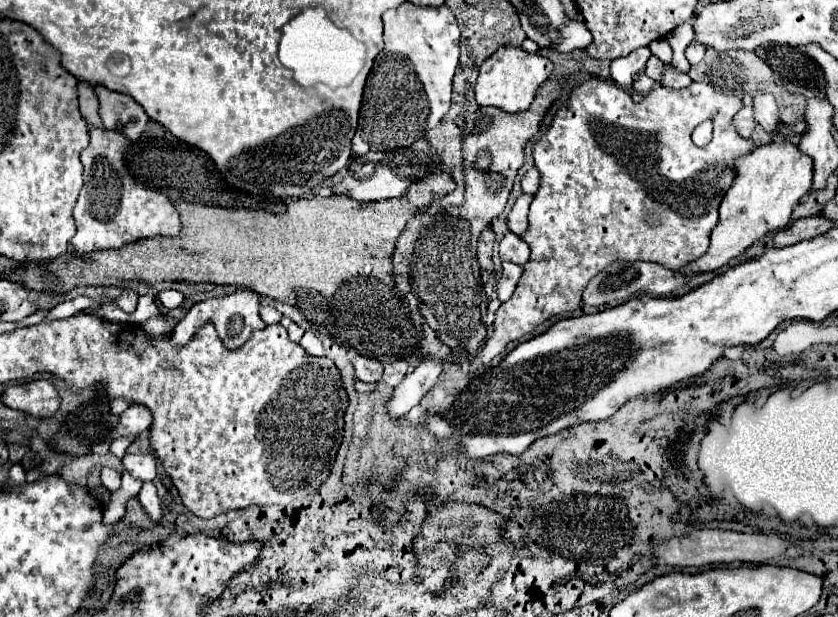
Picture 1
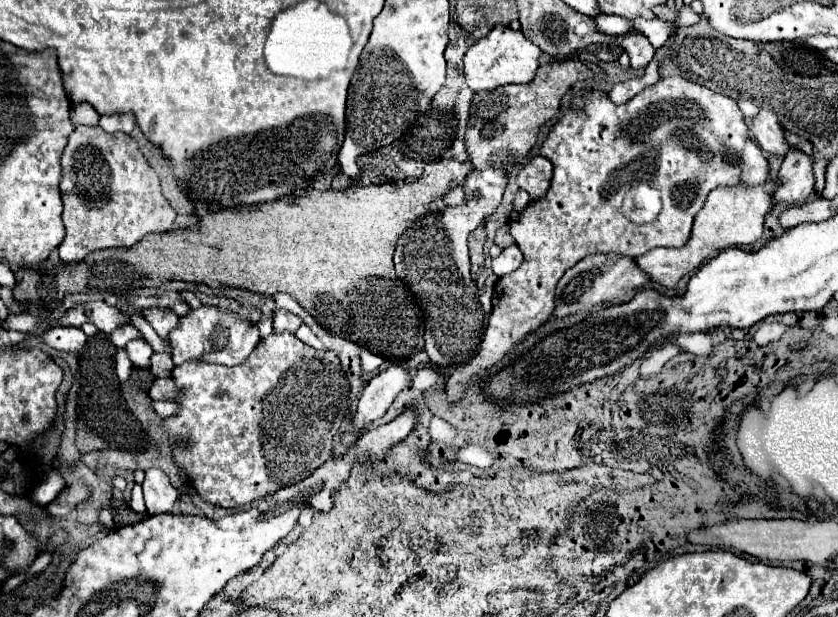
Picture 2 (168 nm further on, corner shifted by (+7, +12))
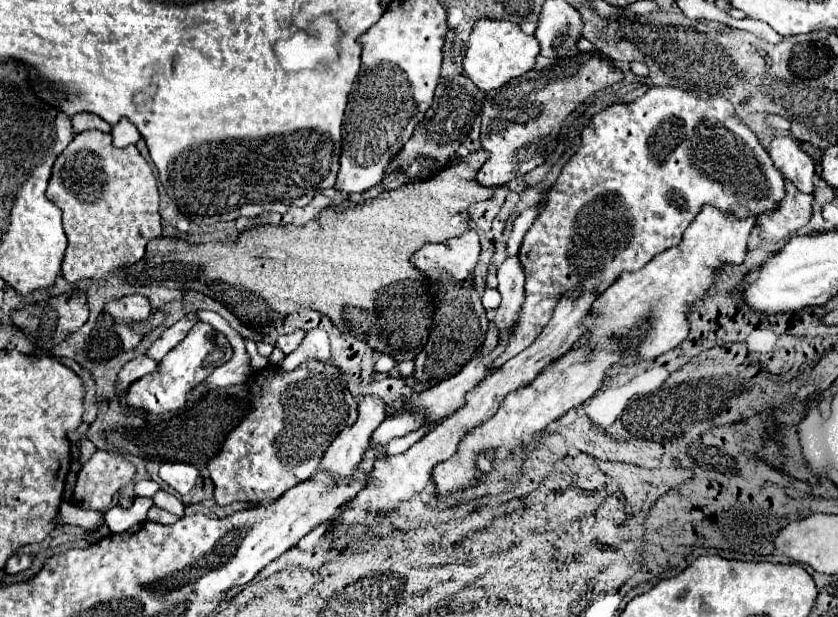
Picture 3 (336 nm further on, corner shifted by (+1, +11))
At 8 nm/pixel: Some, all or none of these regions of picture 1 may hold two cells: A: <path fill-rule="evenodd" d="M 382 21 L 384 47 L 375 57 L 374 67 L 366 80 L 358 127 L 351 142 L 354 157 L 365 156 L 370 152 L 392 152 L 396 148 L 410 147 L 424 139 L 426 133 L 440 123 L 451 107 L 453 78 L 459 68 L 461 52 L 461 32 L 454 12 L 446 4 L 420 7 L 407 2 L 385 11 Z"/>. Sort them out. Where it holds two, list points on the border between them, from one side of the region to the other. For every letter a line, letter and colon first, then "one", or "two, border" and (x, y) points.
A: one

